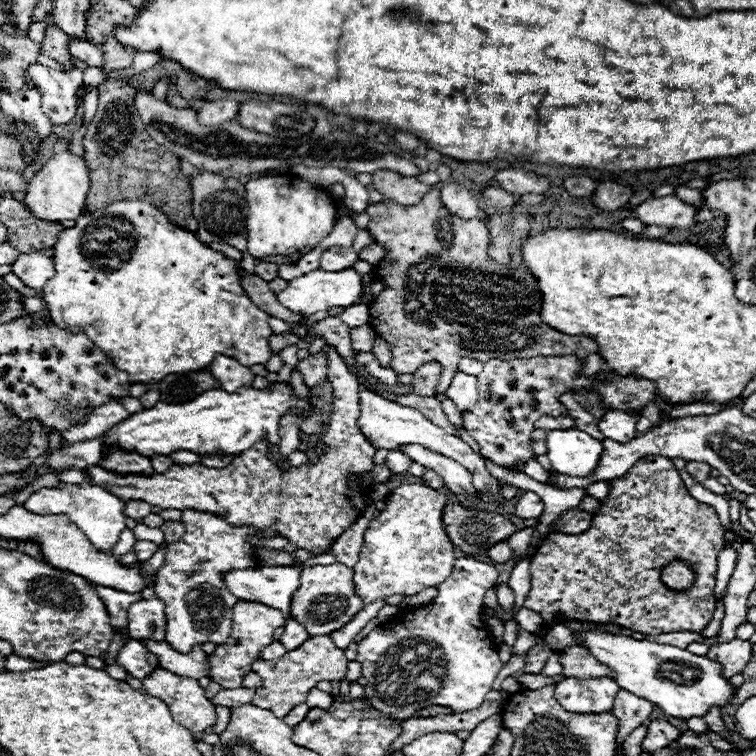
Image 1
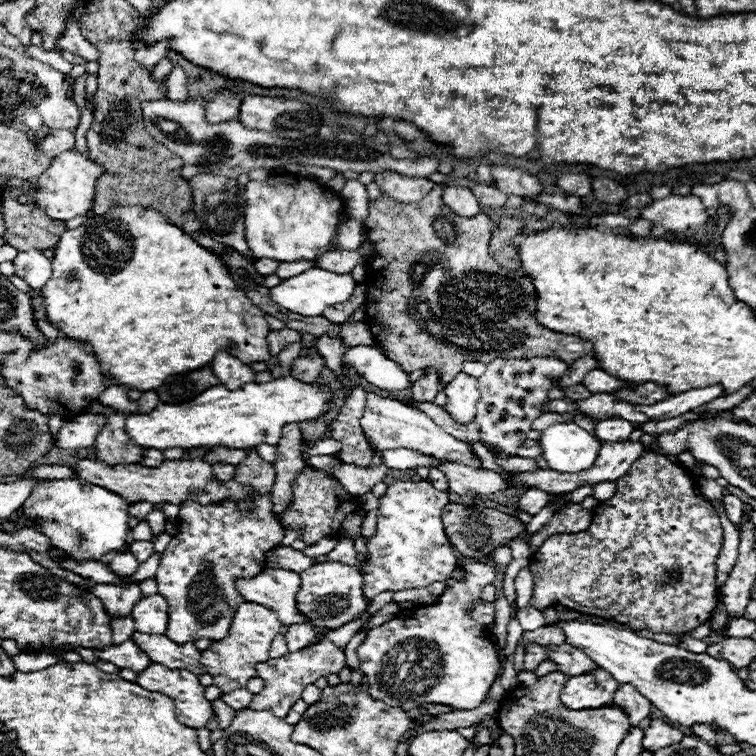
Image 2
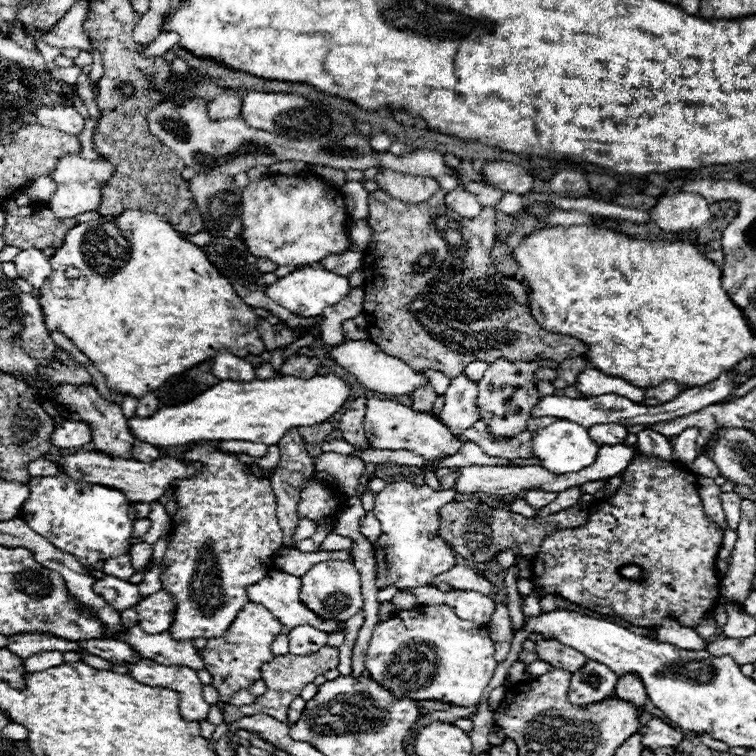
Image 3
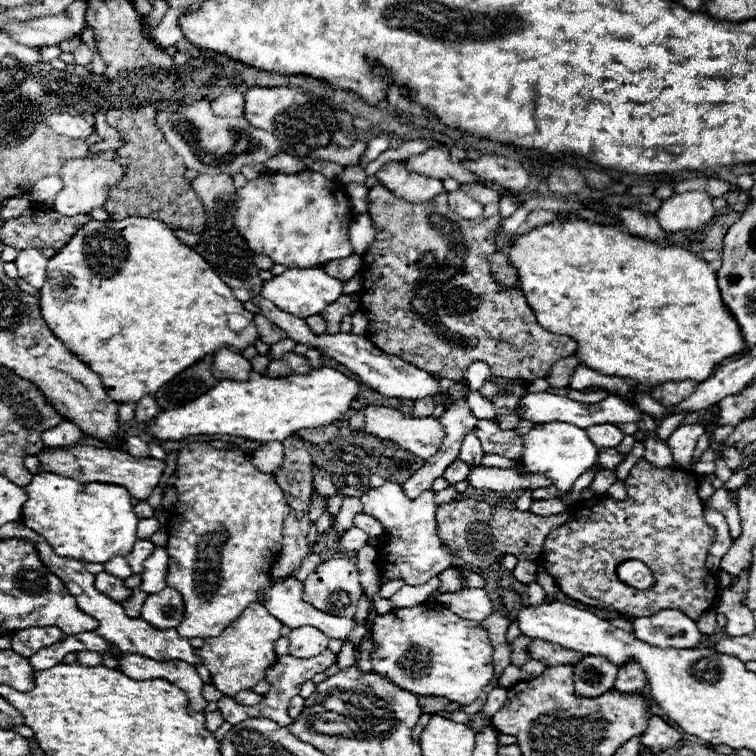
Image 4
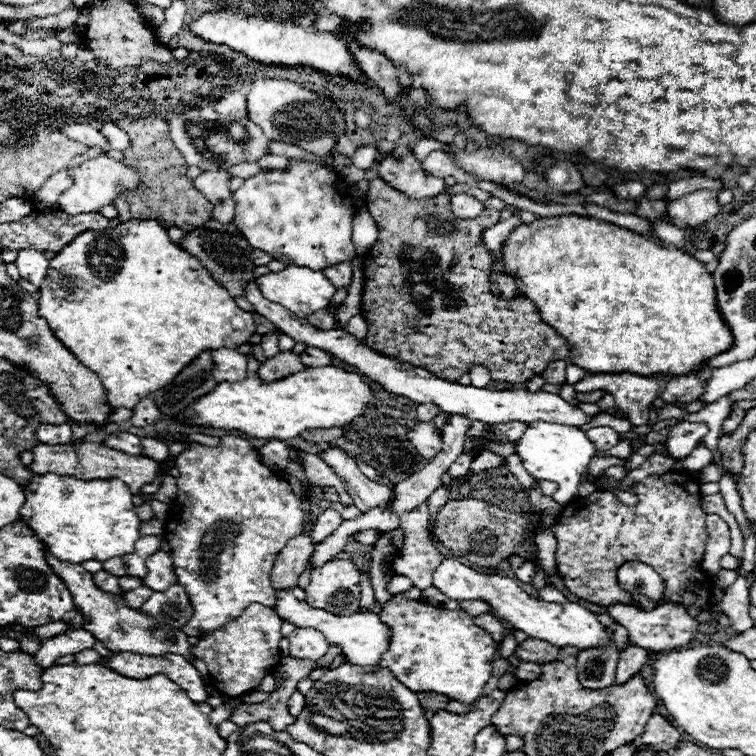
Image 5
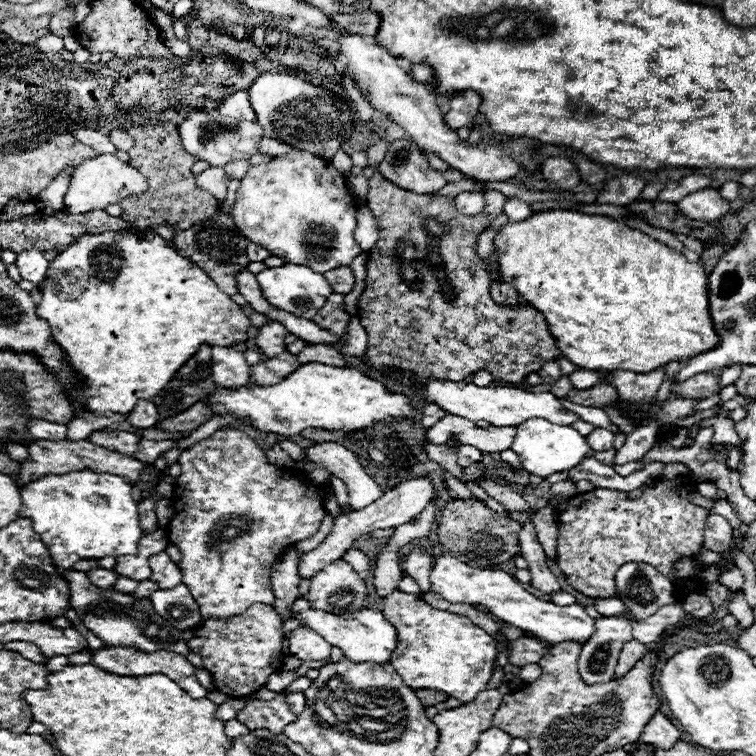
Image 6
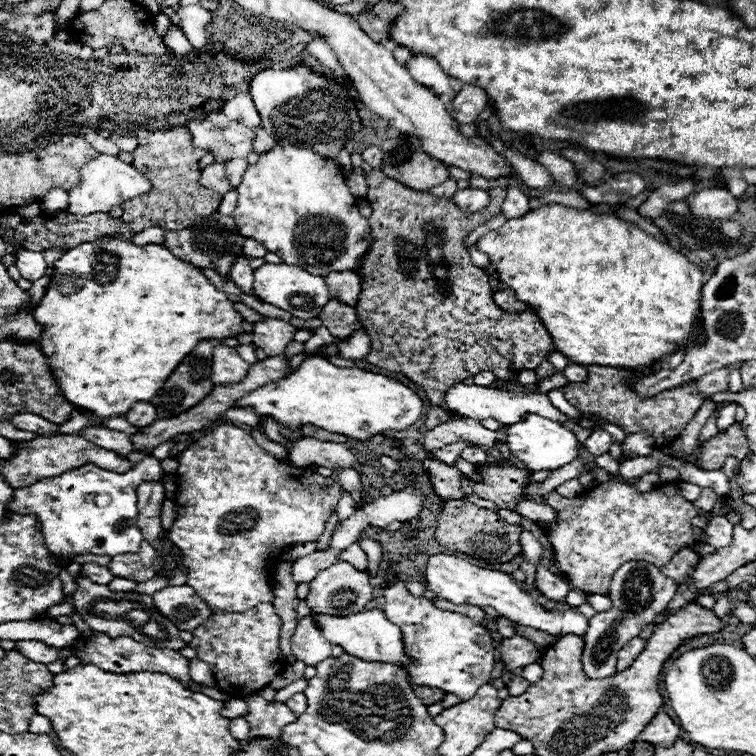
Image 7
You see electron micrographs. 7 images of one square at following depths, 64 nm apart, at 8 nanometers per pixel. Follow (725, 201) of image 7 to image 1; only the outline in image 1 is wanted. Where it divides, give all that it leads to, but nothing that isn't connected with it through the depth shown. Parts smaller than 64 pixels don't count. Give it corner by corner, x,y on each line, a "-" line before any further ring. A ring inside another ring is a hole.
676,196
648,198
634,208
634,216
650,226
670,226
670,228
690,228
694,224
696,210
684,204

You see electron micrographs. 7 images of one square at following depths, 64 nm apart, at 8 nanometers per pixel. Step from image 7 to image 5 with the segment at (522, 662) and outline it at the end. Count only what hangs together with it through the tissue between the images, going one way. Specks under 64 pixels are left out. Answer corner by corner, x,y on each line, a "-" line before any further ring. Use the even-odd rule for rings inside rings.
528,638
524,640
522,644
518,644
516,648
516,656
522,660
522,662
538,662
538,664
546,664
546,662
554,662
558,660
558,648
548,644
548,642
542,642
542,640
534,640
534,638

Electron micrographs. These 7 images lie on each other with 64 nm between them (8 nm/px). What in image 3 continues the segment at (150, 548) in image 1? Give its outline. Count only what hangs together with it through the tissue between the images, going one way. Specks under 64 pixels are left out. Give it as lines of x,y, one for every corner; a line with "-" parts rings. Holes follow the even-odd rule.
146,542
132,544
132,550
128,554
132,558
134,568
140,570
140,568
144,568
148,564
148,558
152,558
152,544
146,544

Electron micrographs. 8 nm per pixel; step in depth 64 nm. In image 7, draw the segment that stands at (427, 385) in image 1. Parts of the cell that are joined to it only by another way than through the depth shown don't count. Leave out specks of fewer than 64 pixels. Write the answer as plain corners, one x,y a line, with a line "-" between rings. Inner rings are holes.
432,406
432,408
428,410
428,414
426,414
424,424
426,424
428,430
432,430
434,426
438,426
438,424
442,424
442,422
446,422
446,420
448,420
446,410
442,410
442,408
438,408
438,406

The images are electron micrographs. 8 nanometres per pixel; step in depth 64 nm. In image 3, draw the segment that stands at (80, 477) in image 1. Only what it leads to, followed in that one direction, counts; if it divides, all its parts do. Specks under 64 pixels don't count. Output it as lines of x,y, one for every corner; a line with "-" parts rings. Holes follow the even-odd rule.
38,458
38,460
30,462
28,472
30,472
32,478
34,478
34,476
38,476
38,478
42,478
42,476
60,476
60,474
62,474
60,466
56,466
54,462
48,462
48,460
44,460
44,458

